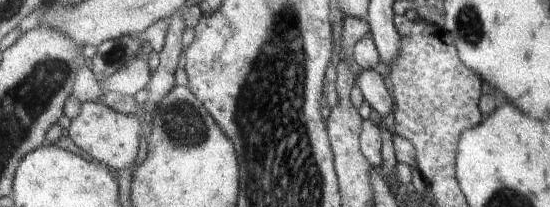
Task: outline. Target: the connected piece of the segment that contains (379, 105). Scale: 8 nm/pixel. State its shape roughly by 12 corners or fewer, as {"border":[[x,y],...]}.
{"border":[[362,70],[357,84],[377,119],[395,111],[382,75]]}

